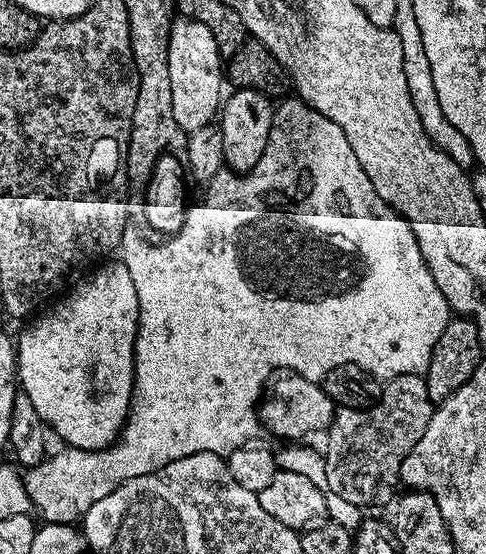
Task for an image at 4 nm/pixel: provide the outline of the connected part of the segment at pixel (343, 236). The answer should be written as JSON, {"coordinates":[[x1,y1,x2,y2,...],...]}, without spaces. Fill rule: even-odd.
{"coordinates":[[291,96,287,102,281,103,279,101,274,112,274,127,270,133,266,151,264,156,260,156,256,168,252,168,247,174,243,175,235,174,229,168,223,168,215,178,205,183,204,190,206,190,206,195,203,196,202,202,196,203,195,206,193,203,187,209,186,219,178,233,162,240,164,242,160,243,159,246,154,242,145,242,140,235,133,234,133,232,127,232,122,236,120,260,128,268,128,272,132,272,132,280,136,284,136,296,138,297,138,335,134,345,134,397,130,400,130,415,126,417,126,422,122,425,122,433,119,434,117,442,113,442,111,446,105,446,102,450,81,450,75,446,66,446,61,448,62,450,56,451,55,454,53,451,45,462,31,466,25,471,26,491,30,497,31,507,36,511,36,514,38,510,39,515,37,514,37,517,39,519,42,517,41,521,43,523,55,526,74,526,78,524,81,518,83,521,89,515,92,504,96,504,96,500,104,500,104,496,108,496,108,492,116,492,116,488,120,488,125,482,132,480,136,476,154,474,156,471,162,470,168,464,172,464,184,456,192,456,193,454,229,456,236,448,253,443,257,439,254,437,257,436,258,432,260,433,259,405,260,399,263,397,264,391,267,389,268,383,272,378,272,375,270,376,270,369,278,370,276,372,299,374,316,383,321,383,326,375,335,373,339,368,349,366,364,368,366,373,379,380,389,380,398,376,408,376,409,374,425,375,428,364,432,360,432,352,436,348,436,340,440,340,440,332,444,332,444,328,450,323,452,317,450,305,448,300,444,300,444,292,440,292,440,288,436,288,436,280,432,280,432,272,428,272,428,264,424,264,424,256,420,252,420,244,416,240,410,224,404,221,387,202,380,200,376,188,372,188,372,180,368,180,364,168,360,168,360,160,356,160,356,152,352,152,352,144,348,144,348,136,344,136,340,124,332,124,332,120,328,120,328,116,320,116,320,112,316,112,310,105,299,100,297,97]]}

